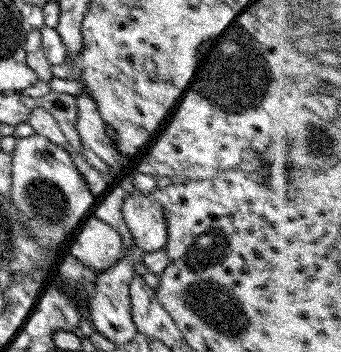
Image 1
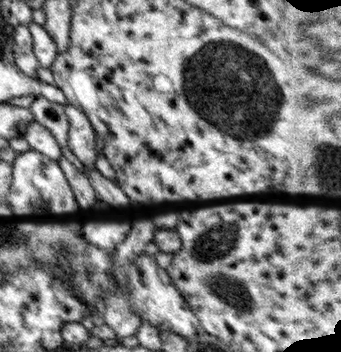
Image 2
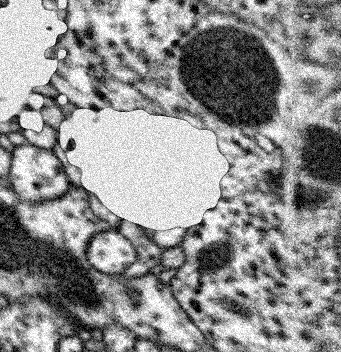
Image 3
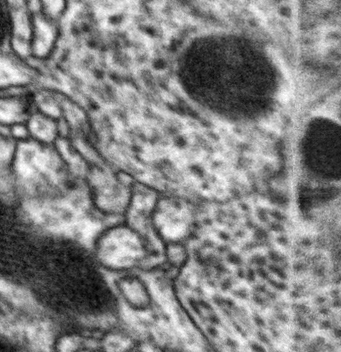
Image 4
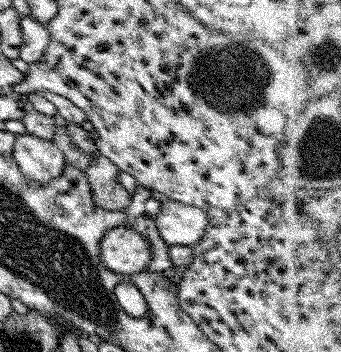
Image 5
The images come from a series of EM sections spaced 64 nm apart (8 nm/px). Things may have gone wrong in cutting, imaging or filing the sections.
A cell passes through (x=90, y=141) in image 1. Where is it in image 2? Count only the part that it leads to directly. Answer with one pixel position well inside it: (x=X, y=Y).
(x=81, y=138)

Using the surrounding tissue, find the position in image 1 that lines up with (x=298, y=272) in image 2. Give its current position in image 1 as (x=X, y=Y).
(x=293, y=287)

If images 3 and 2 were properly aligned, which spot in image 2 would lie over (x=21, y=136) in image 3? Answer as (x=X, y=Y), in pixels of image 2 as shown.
(x=23, y=142)

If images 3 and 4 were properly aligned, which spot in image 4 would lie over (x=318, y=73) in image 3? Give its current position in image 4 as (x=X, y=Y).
(x=323, y=73)

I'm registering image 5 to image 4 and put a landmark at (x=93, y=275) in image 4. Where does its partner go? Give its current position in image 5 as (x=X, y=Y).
(x=94, y=278)

